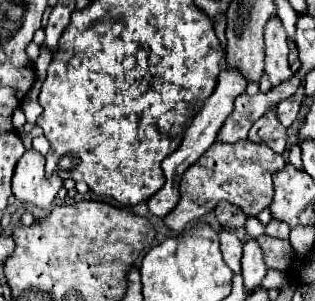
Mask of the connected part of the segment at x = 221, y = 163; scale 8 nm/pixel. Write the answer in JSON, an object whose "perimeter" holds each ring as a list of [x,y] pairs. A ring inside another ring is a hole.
{"perimeter":[[[248,139],[236,143],[214,143],[184,175],[180,183],[180,203],[164,217],[166,225],[174,231],[184,231],[186,223],[206,215],[218,201],[230,201],[238,205],[246,215],[258,215],[272,203],[272,173],[284,167],[284,157],[274,153],[264,143],[252,143]]]}

